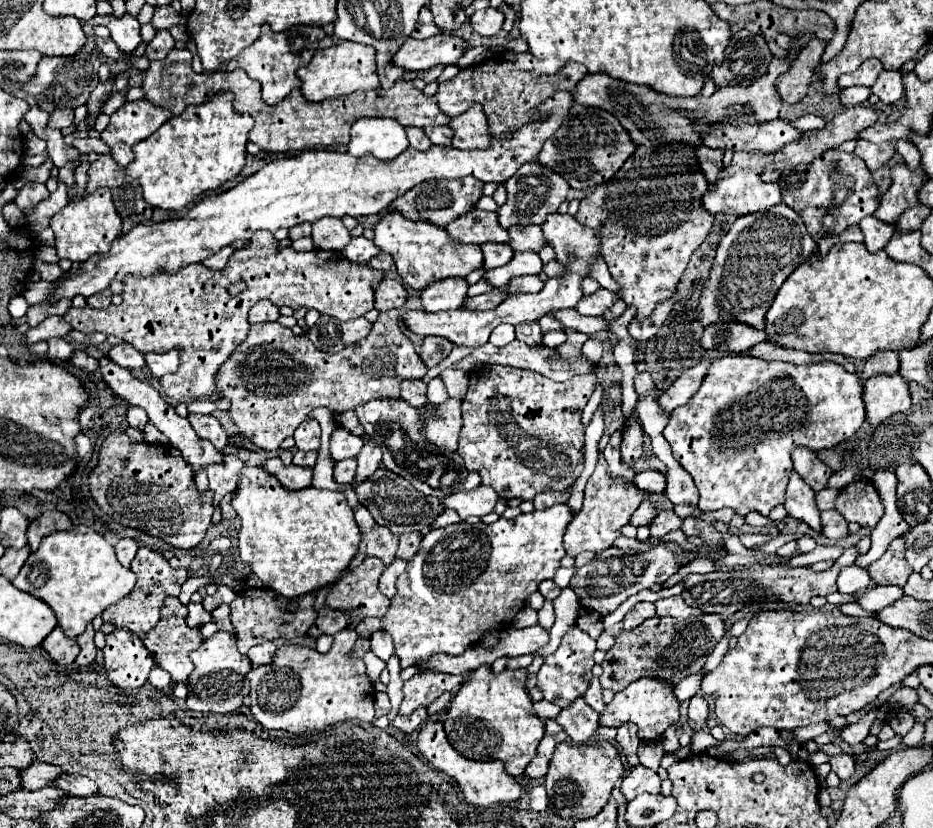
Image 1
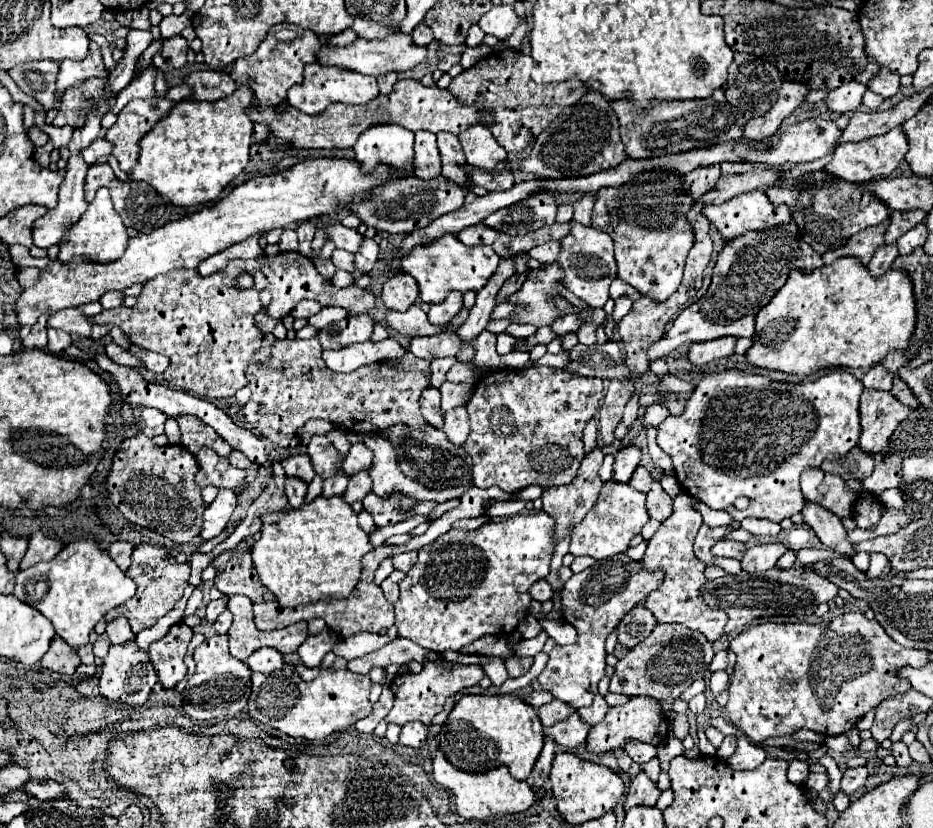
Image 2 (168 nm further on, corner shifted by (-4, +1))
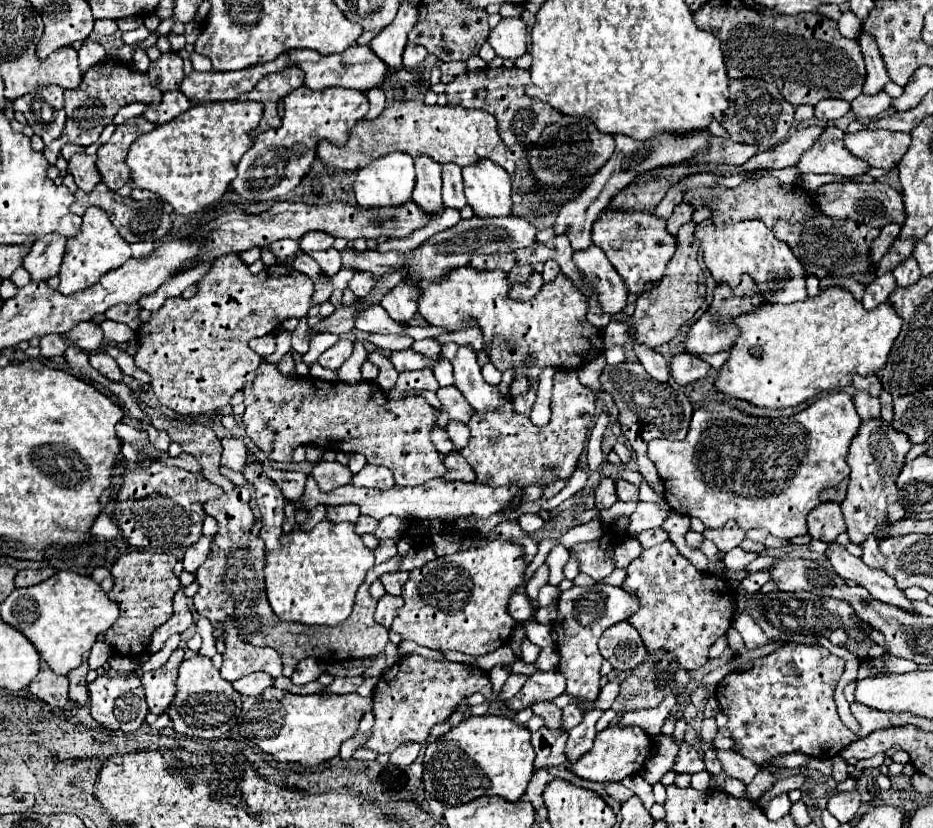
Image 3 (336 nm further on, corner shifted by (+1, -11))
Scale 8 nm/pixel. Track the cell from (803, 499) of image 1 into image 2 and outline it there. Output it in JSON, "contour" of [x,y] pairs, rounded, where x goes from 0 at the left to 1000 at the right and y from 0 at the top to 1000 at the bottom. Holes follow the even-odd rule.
{"contour":[[[864,604],[860,614],[860,626],[875,643],[875,647],[885,662],[894,662],[896,667],[915,671],[913,655],[907,652],[907,638],[902,635],[900,626],[894,623],[890,616],[881,614],[870,604]]]}

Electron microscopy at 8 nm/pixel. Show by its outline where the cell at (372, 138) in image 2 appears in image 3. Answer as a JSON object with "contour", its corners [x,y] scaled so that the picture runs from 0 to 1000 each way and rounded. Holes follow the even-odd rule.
{"contour":[[[419,184],[417,188],[402,193],[400,198],[383,205],[380,210],[383,210],[380,237],[387,251],[411,251],[411,249],[426,251],[441,242],[441,232],[445,227],[445,200],[443,191],[434,188],[432,184]]]}

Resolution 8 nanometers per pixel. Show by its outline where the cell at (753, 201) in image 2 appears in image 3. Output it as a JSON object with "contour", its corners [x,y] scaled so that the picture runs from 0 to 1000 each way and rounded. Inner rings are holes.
{"contour":[[[796,266],[794,271],[783,271],[781,275],[751,271],[745,285],[751,292],[753,314],[768,343],[781,343],[783,348],[788,348],[794,341],[794,333],[803,331],[811,345],[809,353],[818,357],[818,367],[848,367],[867,360],[863,350],[863,326],[859,316],[850,309],[844,295],[837,295],[831,283],[820,271],[816,271],[816,266]],[[841,338],[846,338],[846,348],[841,348],[841,343],[835,343],[837,355],[824,355],[829,348],[820,341]]]}

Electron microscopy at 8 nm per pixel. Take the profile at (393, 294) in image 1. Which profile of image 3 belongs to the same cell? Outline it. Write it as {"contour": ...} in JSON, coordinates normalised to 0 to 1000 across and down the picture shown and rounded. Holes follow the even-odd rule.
{"contour":[[[430,341],[423,348],[419,348],[411,362],[408,370],[415,374],[415,379],[426,389],[438,389],[443,379],[447,377],[447,367],[451,360],[451,348],[443,341]]]}

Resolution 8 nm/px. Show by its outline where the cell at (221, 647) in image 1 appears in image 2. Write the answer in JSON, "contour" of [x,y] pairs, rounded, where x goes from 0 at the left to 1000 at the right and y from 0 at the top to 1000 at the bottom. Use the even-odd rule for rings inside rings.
{"contour":[[[232,766],[219,773],[208,785],[208,797],[210,797],[210,812],[202,819],[197,838],[195,838],[197,860],[210,870],[229,870],[229,867],[247,867],[253,860],[262,857],[268,843],[268,814],[270,812],[259,797],[247,790],[244,768]]]}

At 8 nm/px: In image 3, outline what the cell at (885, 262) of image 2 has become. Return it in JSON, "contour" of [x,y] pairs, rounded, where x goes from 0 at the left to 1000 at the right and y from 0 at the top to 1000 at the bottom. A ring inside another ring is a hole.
{"contour":[[[957,331],[938,336],[938,341],[931,343],[931,348],[927,348],[927,357],[925,357],[925,365],[923,365],[925,372],[927,374],[936,374],[942,367],[949,367],[959,348],[961,348],[961,343],[957,338]]]}

